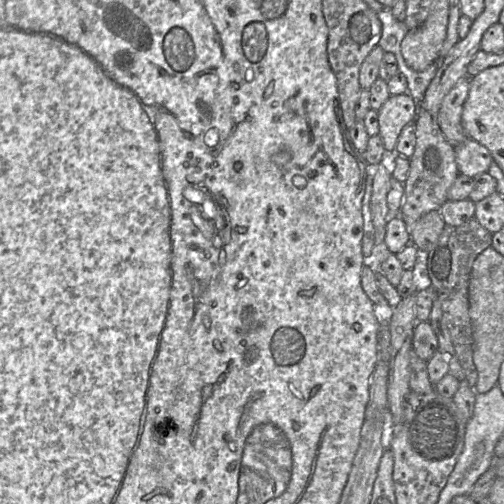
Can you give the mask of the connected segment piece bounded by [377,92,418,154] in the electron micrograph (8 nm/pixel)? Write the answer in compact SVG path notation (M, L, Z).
M406 92L400 95L390 95L377 111L379 136L387 154L394 154L402 129L414 122L417 110L418 104Z

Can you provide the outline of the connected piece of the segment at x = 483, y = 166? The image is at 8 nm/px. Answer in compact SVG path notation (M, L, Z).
M471 138L455 148L455 160L459 173L470 178L487 172L494 161L489 150Z

